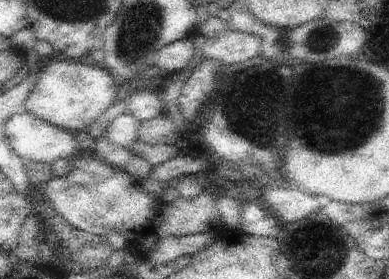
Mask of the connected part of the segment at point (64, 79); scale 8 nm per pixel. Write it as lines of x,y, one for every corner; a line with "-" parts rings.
63,59
46,65
40,72
24,105
27,112
51,125
85,132
87,127
93,125
107,109
120,100
121,84
107,67

